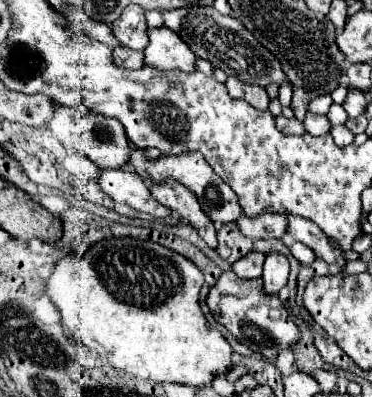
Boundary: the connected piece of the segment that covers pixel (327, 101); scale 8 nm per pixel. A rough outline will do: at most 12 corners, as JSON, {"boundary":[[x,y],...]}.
{"boundary":[[330,94],[314,98],[308,112],[327,114],[333,100]]}

